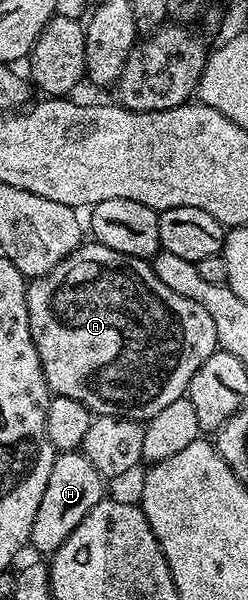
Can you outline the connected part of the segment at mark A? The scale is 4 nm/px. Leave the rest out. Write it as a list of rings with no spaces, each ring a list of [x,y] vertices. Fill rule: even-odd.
[[[96,240],[86,241],[45,275],[32,279],[25,295],[31,336],[50,391],[83,404],[93,416],[148,422],[167,404],[186,397],[191,376],[219,348],[217,326],[201,302],[171,292],[146,259],[115,252]]]

